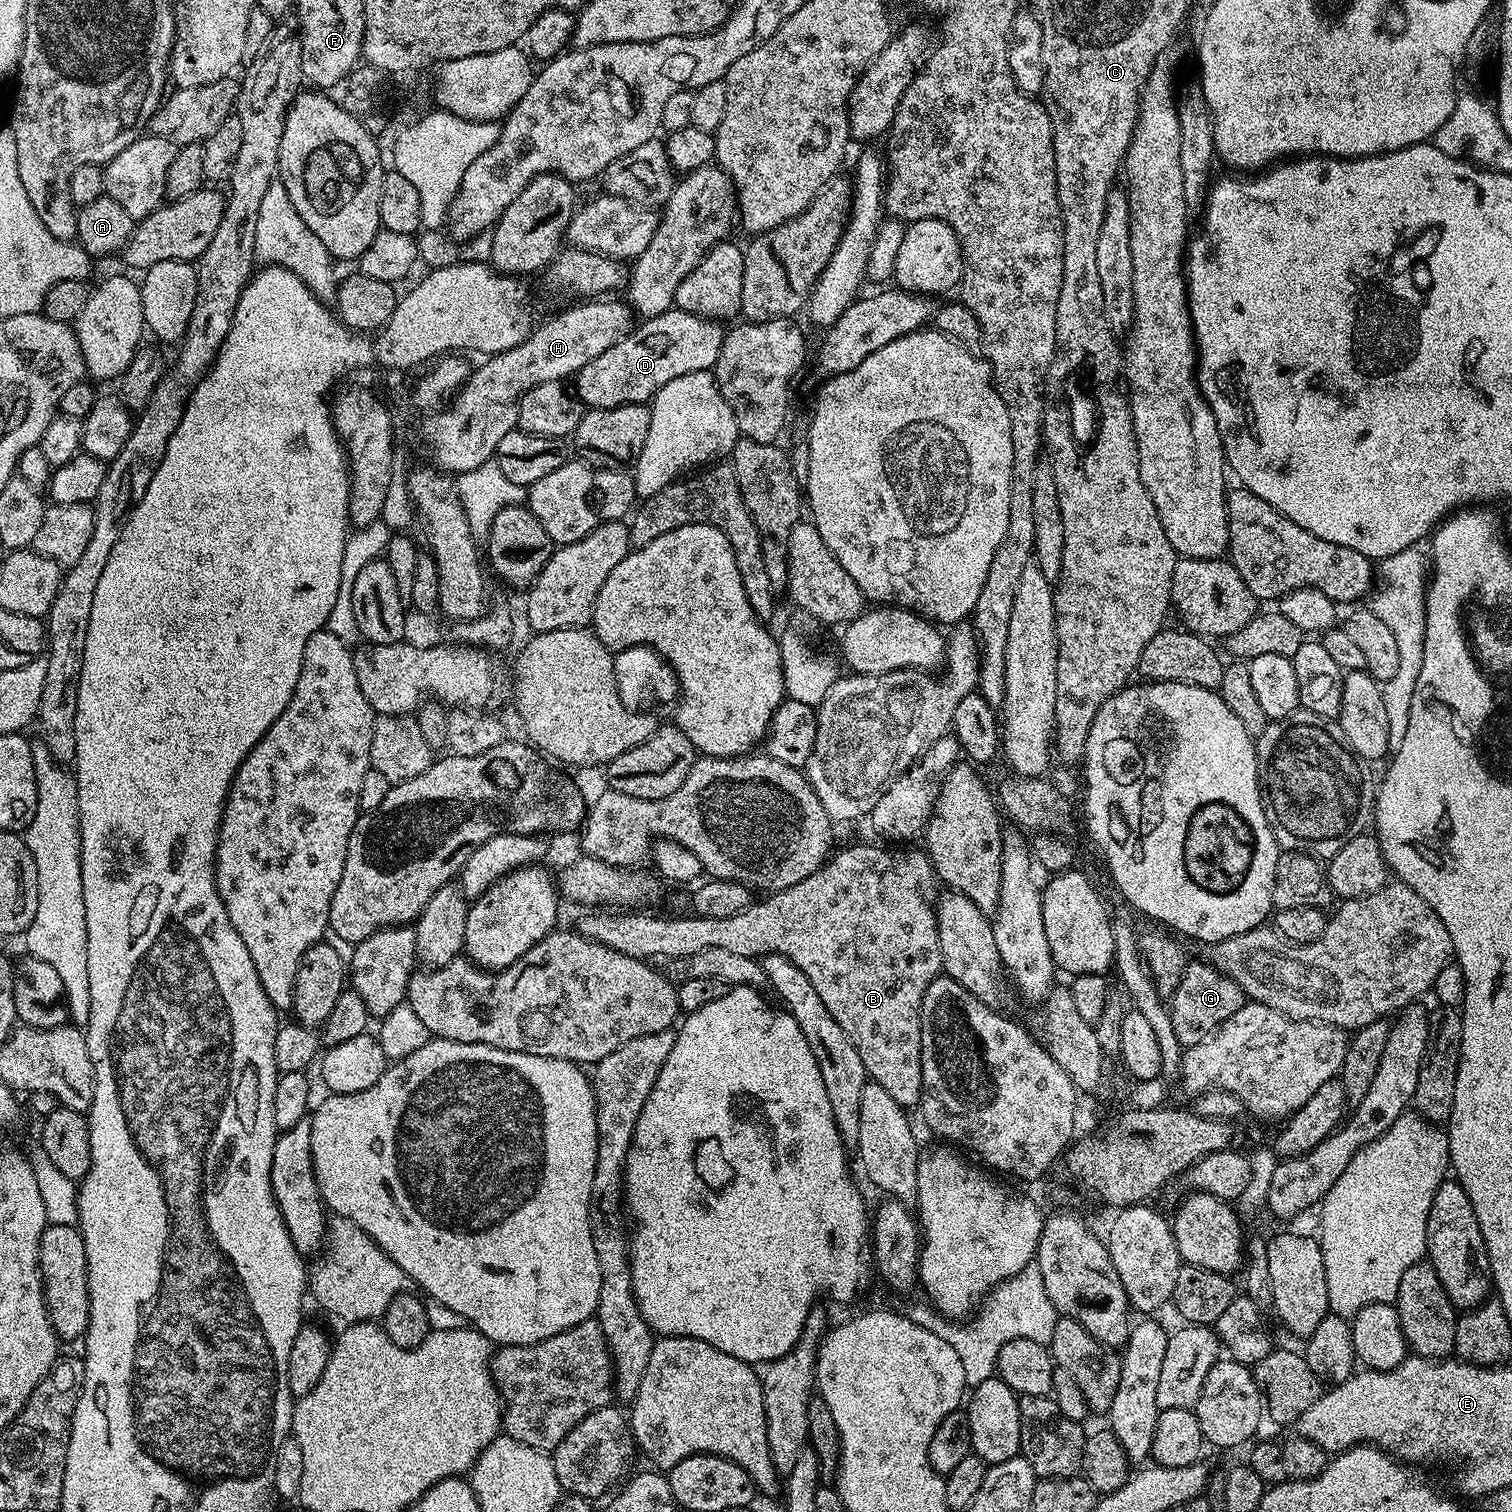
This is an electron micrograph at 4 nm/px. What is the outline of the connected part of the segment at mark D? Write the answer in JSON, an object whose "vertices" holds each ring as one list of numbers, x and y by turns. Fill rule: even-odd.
{"vertices":[[671,307,668,311,649,316,641,326,633,327,632,331,624,336,617,344,610,346,594,362,586,362,582,370,578,370,574,377,575,395,588,408,613,408,623,404,648,404,666,382,674,382,674,378,682,378,682,374,690,374,698,370,712,370,716,367,716,359,722,350,726,332,719,328,715,319,707,316,695,316,689,312,683,312,681,308]]}

